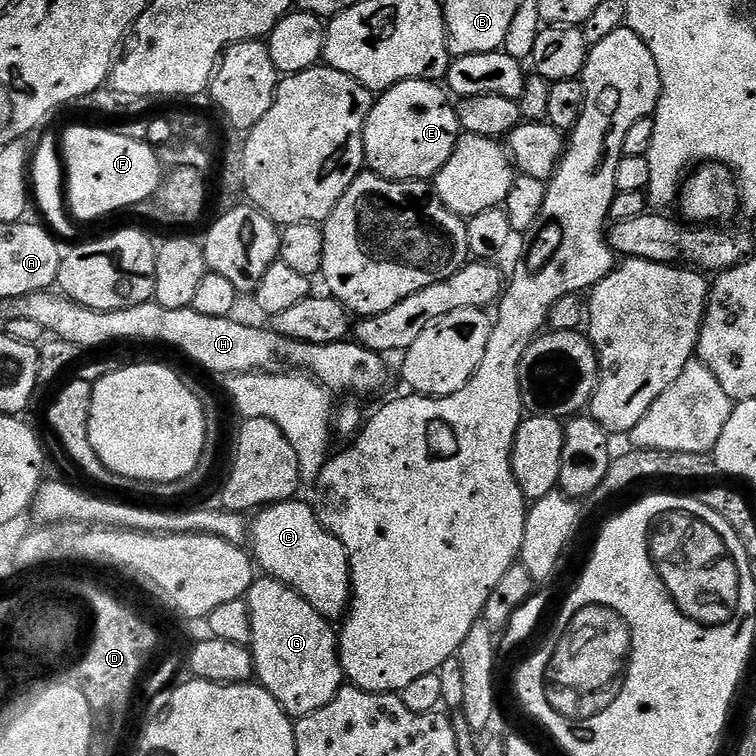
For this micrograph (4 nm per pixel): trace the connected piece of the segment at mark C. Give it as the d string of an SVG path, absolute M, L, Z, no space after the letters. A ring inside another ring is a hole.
M300 498L284 500L281 504L269 504L267 508L259 509L250 524L250 540L252 536L251 555L255 563L265 568L267 575L273 580L281 580L287 588L292 588L318 614L322 614L329 622L343 621L349 604L352 603L352 568L348 564L348 552L344 543L336 537L335 531L329 530L316 517L316 512L308 504L303 504Z

